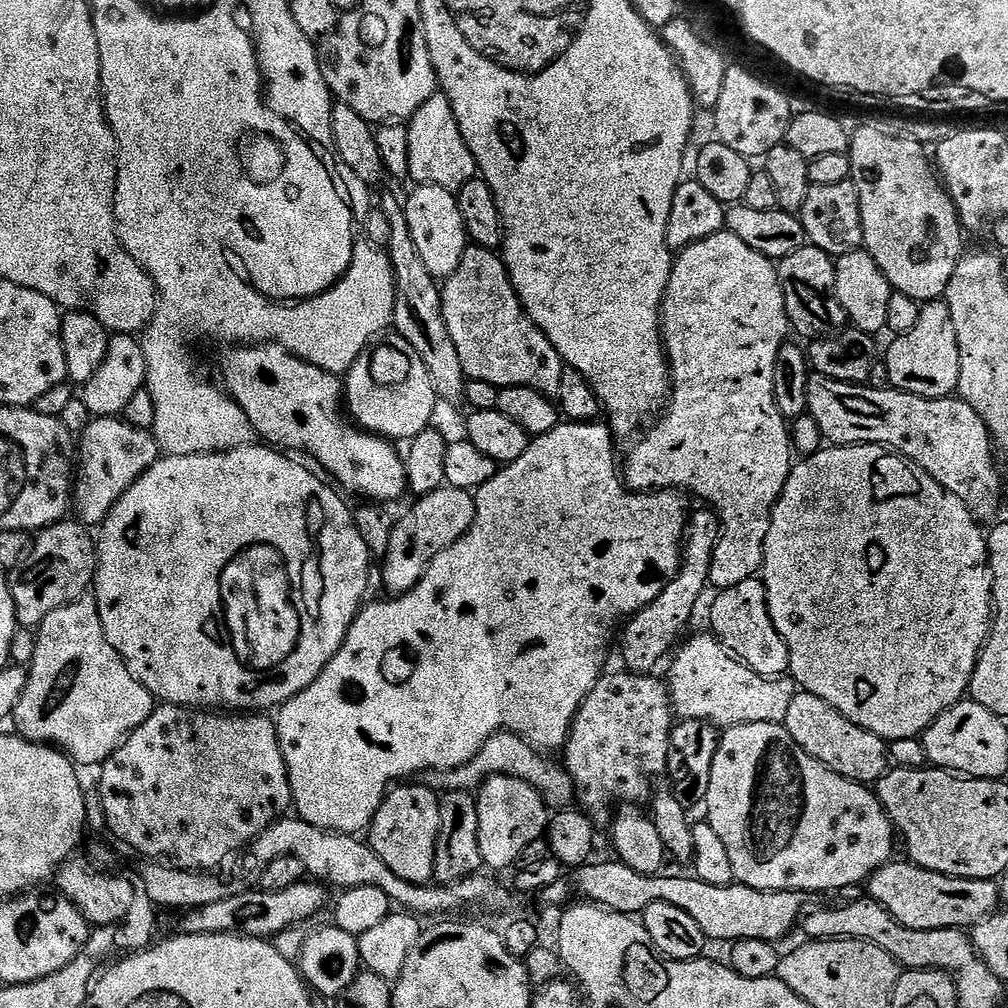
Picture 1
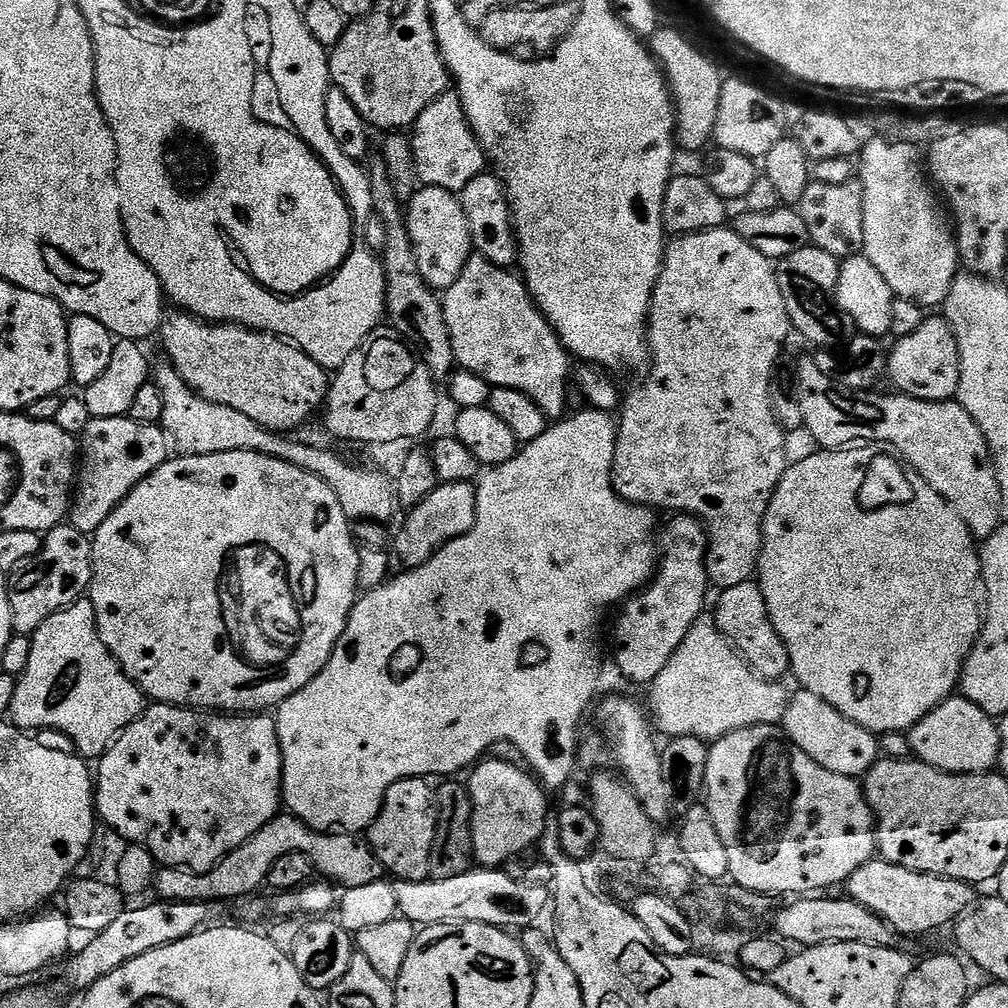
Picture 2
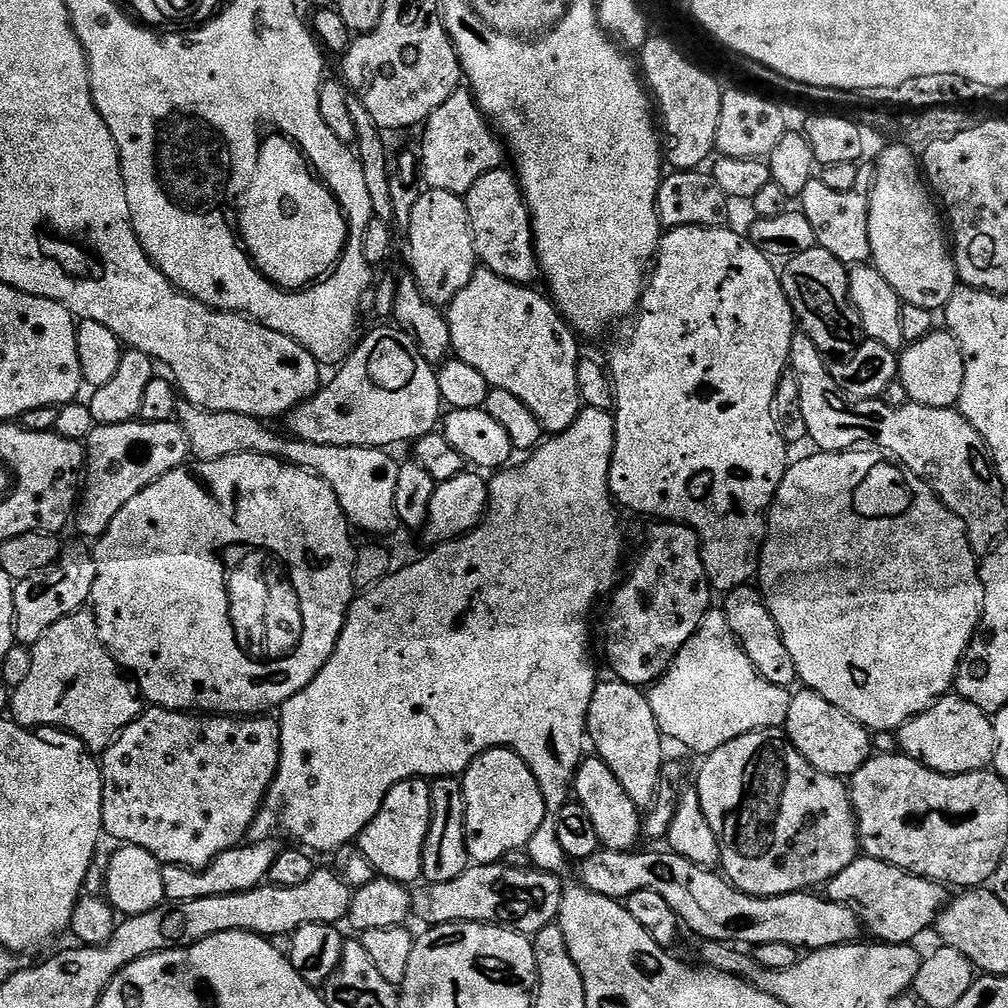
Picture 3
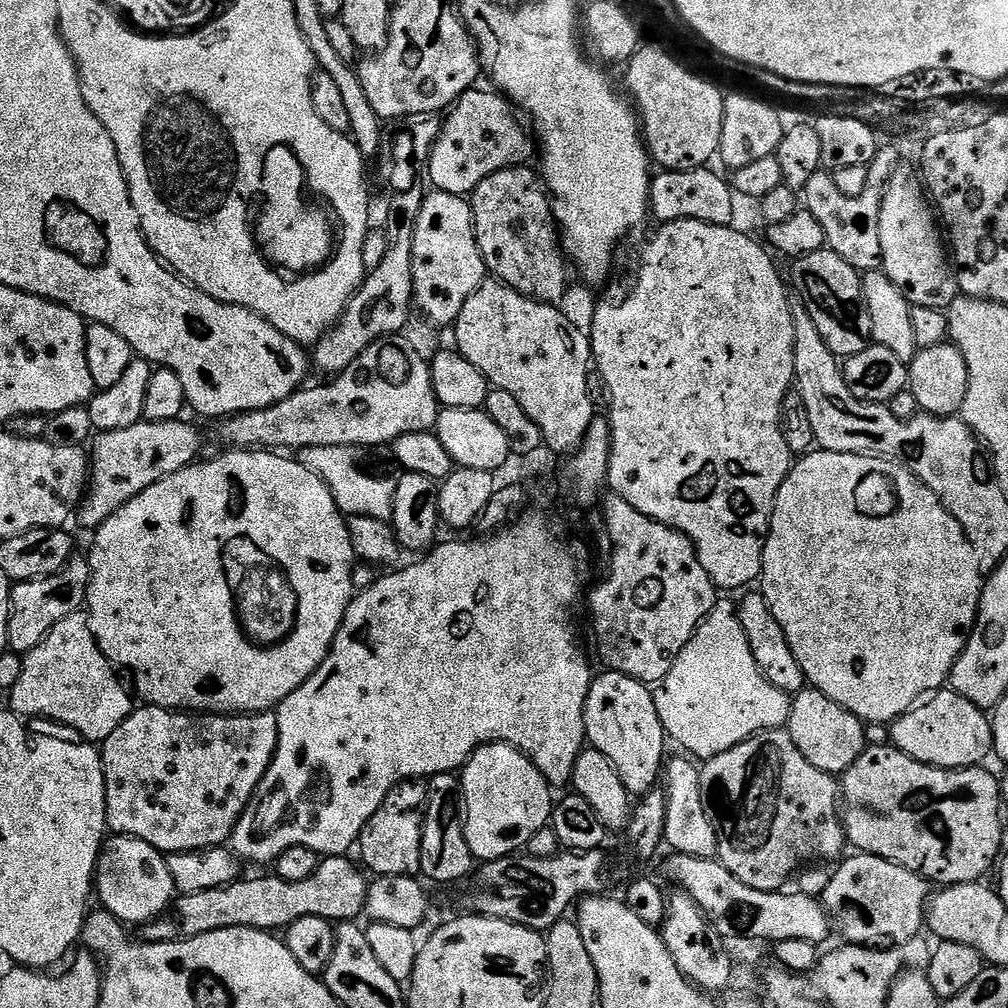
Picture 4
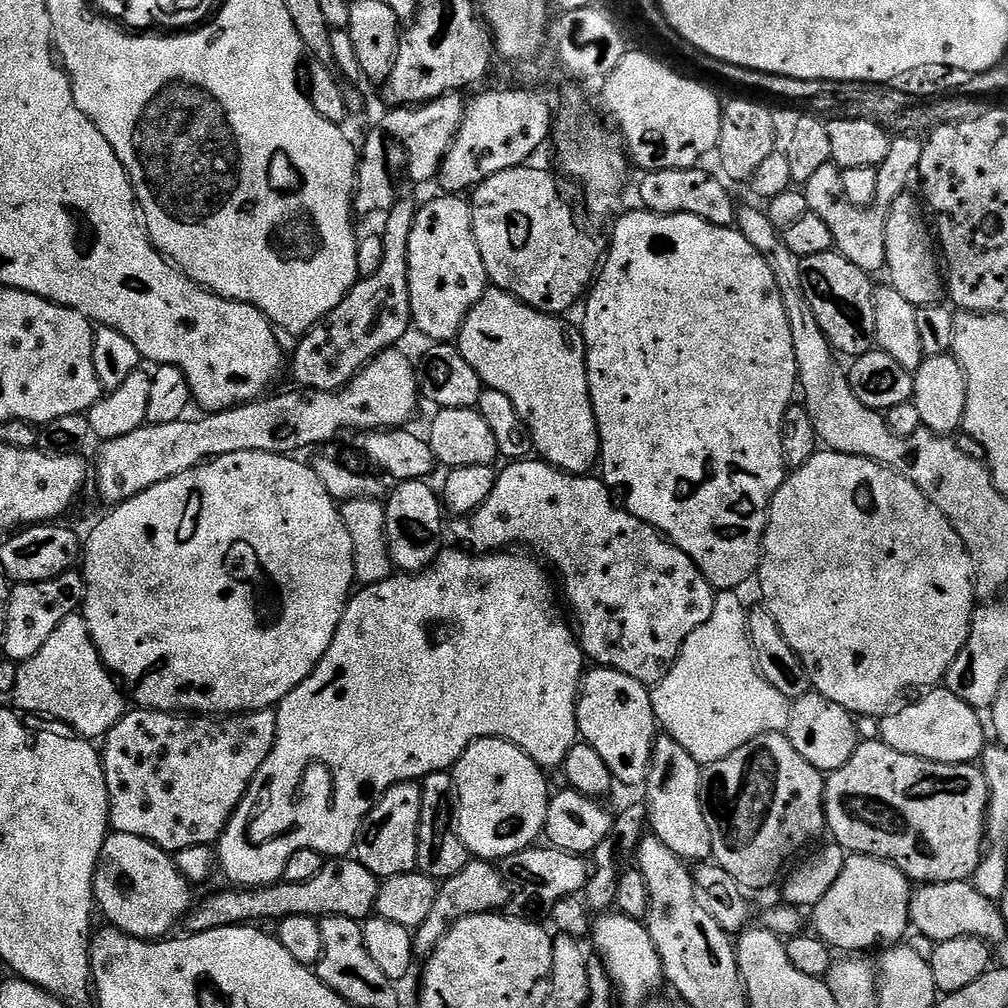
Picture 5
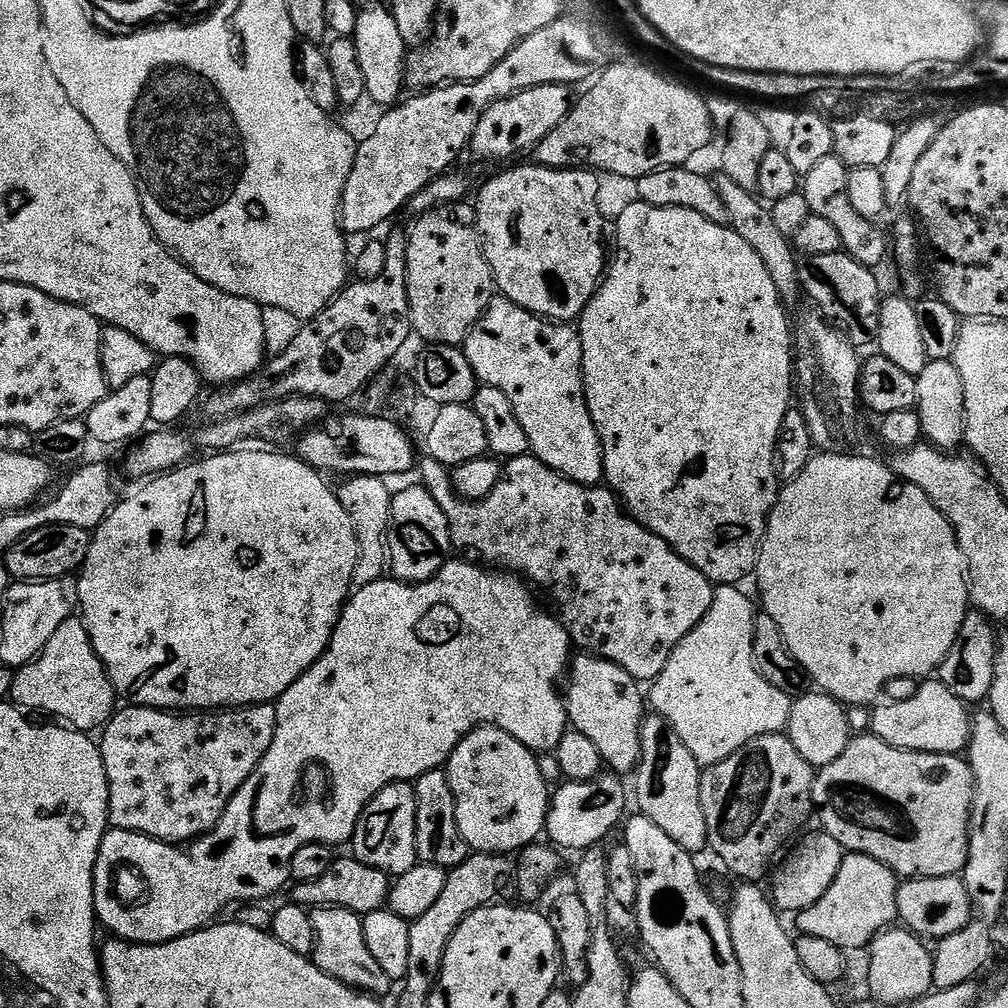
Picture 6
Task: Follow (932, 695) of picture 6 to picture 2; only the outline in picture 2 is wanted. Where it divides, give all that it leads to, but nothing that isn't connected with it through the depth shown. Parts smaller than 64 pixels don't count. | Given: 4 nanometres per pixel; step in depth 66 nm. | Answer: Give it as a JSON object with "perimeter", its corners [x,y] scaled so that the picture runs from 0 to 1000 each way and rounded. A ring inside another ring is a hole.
{"perimeter":[[[946,688],[923,708],[919,708],[919,712],[901,723],[899,729],[904,749],[919,760],[927,760],[936,766],[951,766],[957,770],[980,768],[992,756],[992,724],[989,715],[952,688]]]}

